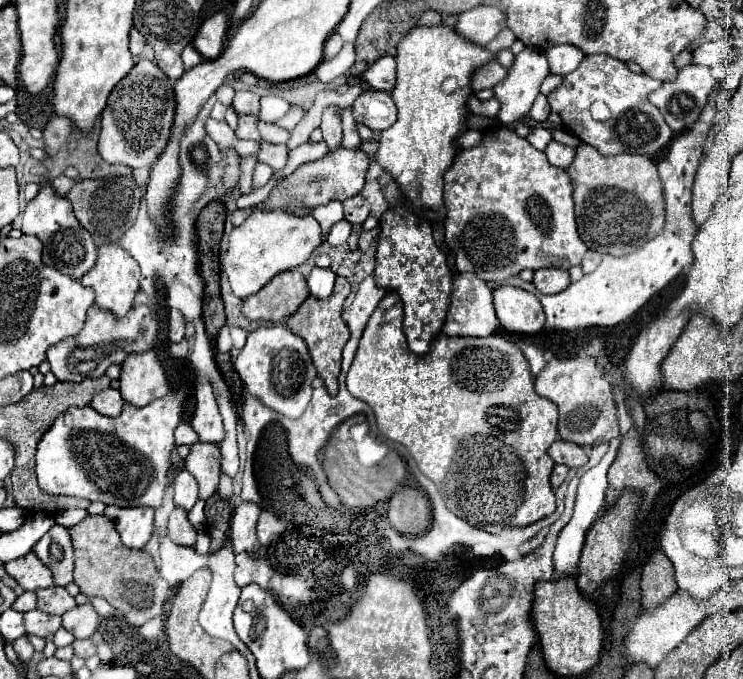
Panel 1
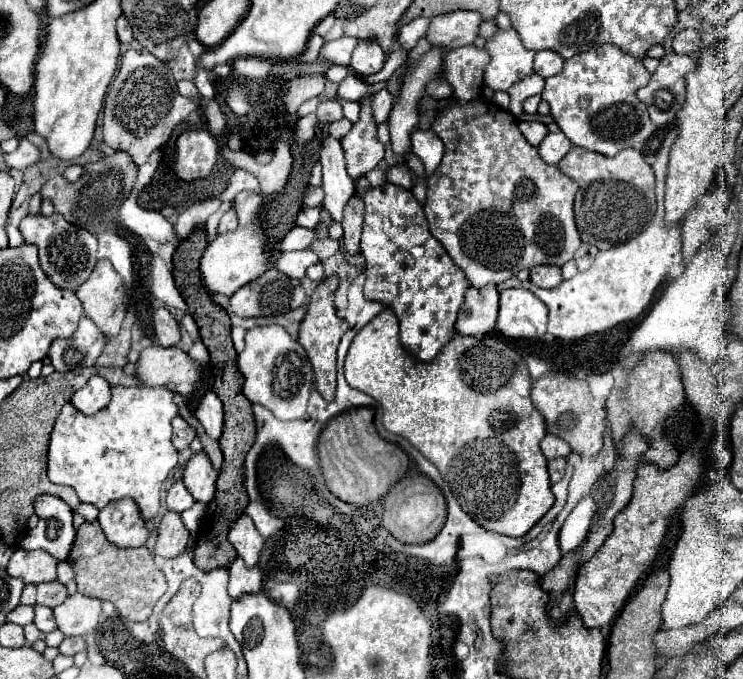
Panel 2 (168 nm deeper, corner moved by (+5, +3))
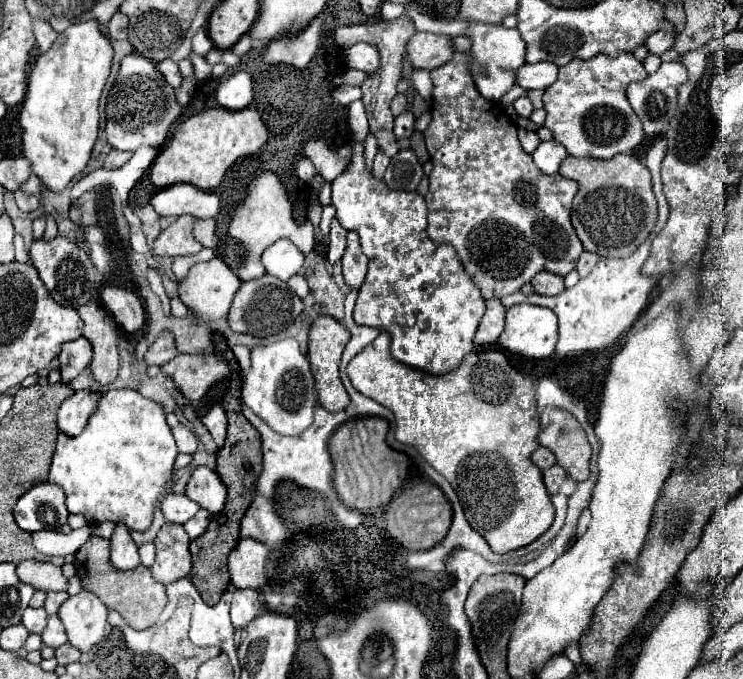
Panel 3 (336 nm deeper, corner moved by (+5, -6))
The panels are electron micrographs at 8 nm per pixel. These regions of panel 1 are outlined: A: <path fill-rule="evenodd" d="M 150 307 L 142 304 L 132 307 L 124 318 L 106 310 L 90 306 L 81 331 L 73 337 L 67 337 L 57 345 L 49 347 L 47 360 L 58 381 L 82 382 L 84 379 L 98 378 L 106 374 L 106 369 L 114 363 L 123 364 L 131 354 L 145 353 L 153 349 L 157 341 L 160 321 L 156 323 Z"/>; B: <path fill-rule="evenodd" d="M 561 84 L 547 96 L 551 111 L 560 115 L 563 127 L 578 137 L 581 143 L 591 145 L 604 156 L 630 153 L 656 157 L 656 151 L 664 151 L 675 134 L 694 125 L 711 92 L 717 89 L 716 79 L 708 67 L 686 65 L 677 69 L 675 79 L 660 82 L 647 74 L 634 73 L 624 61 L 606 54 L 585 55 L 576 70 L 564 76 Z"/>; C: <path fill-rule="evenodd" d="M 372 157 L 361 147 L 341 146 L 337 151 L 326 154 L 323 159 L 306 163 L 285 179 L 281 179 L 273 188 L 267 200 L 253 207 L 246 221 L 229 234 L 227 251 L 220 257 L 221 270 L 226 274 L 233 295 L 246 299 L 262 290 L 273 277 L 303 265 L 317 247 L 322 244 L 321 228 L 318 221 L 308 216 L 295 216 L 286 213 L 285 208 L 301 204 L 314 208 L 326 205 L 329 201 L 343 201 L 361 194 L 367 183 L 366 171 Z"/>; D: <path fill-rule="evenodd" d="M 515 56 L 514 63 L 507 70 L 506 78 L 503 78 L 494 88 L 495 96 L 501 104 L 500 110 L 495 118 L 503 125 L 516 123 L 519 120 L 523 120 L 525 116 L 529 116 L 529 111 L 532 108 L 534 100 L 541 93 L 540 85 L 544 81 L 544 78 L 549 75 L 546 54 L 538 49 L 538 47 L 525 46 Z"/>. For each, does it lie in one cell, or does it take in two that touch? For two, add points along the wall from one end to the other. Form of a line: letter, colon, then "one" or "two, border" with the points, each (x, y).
A: one
B: two, border (662, 82), (648, 96), (648, 99), (657, 108), (674, 134)
C: two, border (258, 207), (271, 209), (284, 210)
D: one

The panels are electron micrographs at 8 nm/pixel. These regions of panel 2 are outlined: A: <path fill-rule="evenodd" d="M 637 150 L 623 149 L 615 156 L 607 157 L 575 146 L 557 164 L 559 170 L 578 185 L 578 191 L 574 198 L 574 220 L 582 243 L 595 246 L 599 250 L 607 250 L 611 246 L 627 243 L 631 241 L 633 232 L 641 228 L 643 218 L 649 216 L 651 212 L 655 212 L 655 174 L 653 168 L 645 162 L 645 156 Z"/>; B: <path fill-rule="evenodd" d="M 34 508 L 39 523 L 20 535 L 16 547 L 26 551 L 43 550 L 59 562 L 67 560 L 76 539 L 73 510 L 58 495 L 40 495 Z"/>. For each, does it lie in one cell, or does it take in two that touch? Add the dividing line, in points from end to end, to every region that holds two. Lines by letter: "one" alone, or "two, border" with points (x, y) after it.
A: one
B: one

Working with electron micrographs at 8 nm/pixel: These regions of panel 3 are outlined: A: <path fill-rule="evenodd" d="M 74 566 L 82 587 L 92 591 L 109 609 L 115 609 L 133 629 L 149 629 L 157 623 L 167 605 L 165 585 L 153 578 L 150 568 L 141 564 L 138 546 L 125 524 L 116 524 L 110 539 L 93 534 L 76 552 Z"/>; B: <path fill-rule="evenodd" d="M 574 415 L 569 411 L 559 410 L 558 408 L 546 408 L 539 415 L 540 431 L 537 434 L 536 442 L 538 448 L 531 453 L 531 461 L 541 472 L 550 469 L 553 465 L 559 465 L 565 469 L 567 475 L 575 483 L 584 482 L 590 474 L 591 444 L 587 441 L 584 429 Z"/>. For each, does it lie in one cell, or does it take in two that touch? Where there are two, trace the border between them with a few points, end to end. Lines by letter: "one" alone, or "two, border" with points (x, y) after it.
A: two, border (110, 539), (108, 558), (109, 563), (114, 568), (128, 570), (136, 567), (139, 563)
B: two, border (538, 446), (545, 446), (555, 457), (556, 464)

